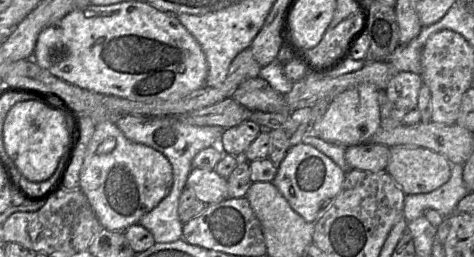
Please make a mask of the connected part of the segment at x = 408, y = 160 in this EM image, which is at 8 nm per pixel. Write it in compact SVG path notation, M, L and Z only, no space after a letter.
M391 147L386 172L405 195L430 193L451 176L451 163L422 147Z

